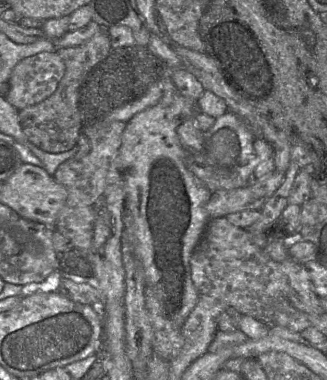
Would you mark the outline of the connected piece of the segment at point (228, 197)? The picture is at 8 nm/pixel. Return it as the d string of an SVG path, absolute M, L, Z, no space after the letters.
M274 171L260 179L252 179L242 188L215 191L205 209L211 219L246 210L260 211L282 185L284 178L284 172Z

